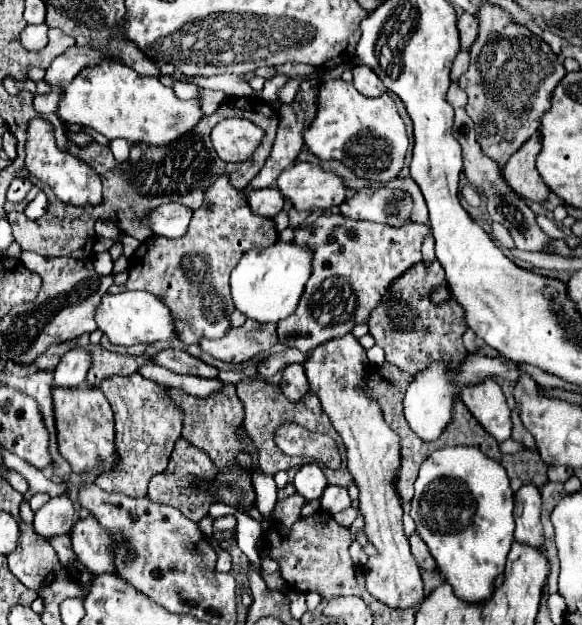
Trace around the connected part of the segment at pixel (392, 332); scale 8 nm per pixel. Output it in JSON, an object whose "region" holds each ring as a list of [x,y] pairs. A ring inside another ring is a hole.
{"region":[[[418,262],[390,284],[384,300],[370,312],[368,318],[370,334],[374,336],[376,344],[384,348],[386,360],[398,366],[402,372],[408,374],[422,372],[422,368],[430,366],[432,360],[444,360],[456,366],[468,354],[462,344],[462,334],[468,328],[464,320],[464,308],[454,300],[442,304],[430,302],[430,292],[442,280],[444,280],[444,272],[438,262],[432,262],[430,266]]]}

